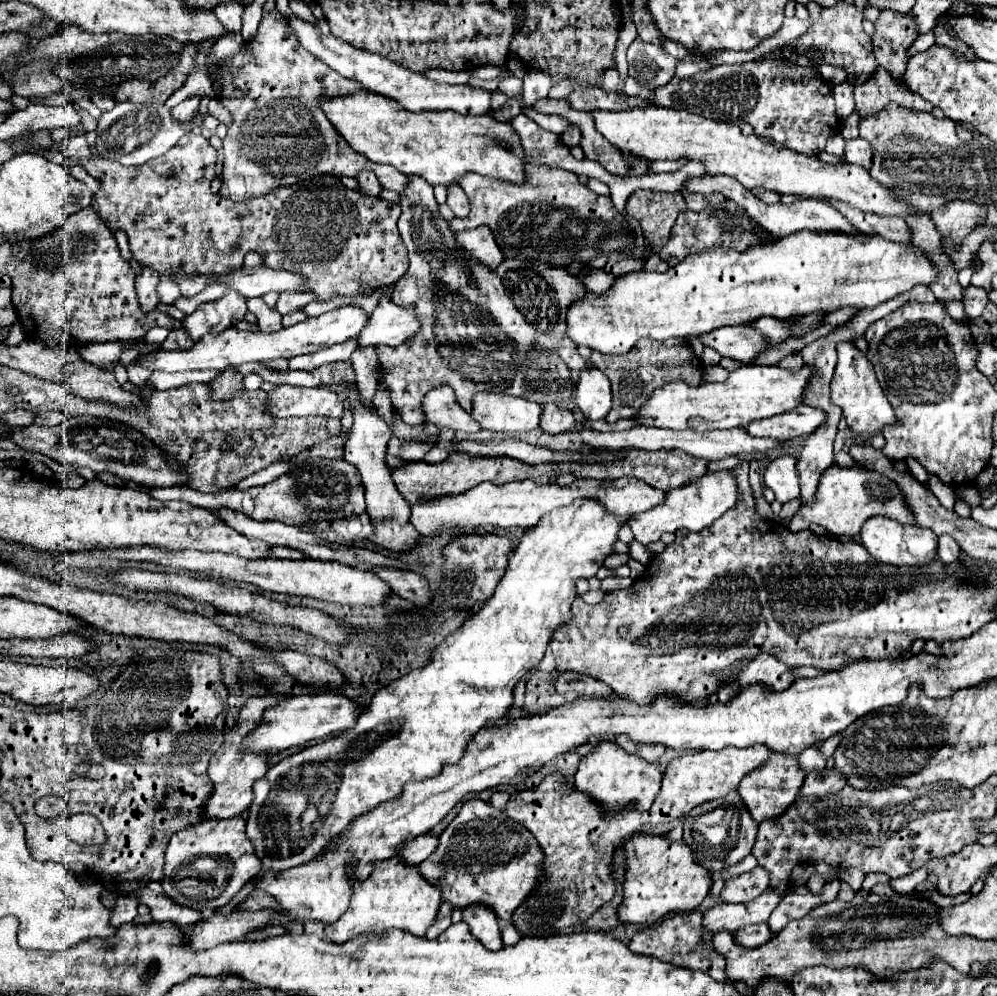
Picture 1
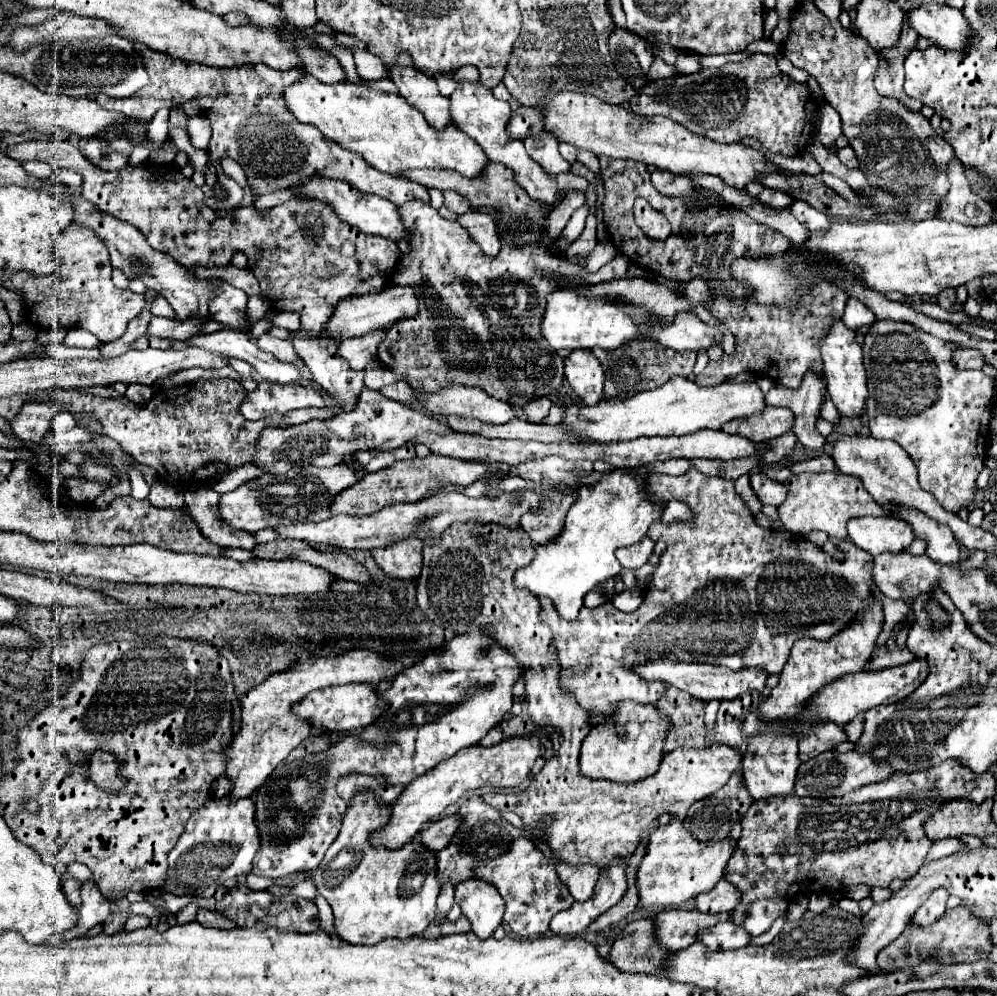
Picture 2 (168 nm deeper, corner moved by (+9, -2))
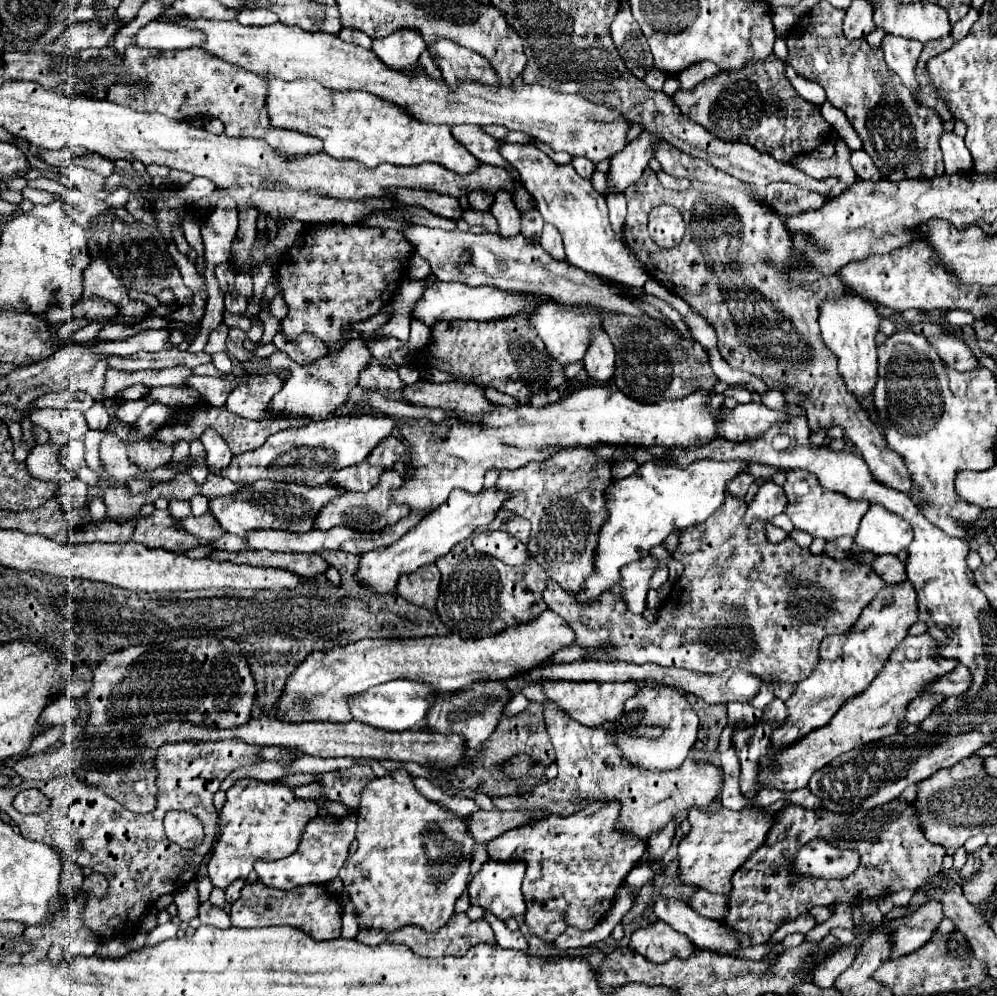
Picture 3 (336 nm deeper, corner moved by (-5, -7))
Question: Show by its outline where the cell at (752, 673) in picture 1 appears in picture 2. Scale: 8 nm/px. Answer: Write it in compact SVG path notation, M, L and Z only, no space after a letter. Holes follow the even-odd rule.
M657 659L657 661L647 661L647 663L639 663L631 667L637 675L641 675L647 681L663 681L671 687L677 687L681 691L687 691L689 695L693 695L695 699L701 701L733 701L743 693L749 691L765 691L765 679L767 673L761 667L751 667L751 669L739 669L733 671L729 667L717 667L717 665L705 665L705 663L683 663L683 661L671 661L671 659Z

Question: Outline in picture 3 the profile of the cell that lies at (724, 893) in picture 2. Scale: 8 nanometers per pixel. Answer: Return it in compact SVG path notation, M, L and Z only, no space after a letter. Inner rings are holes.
M697 890L687 904L695 908L701 916L707 916L711 920L721 920L723 916L727 916L727 896L717 896L711 892Z

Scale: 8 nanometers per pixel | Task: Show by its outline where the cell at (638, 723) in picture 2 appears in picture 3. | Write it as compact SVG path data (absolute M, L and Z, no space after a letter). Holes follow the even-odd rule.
M673 686L641 687L639 692L625 702L625 716L619 718L619 724L627 726L659 726L663 728L663 734L659 738L637 738L627 736L627 732L619 728L609 728L609 736L615 742L615 746L621 750L623 758L637 766L639 770L647 772L667 772L675 770L683 764L683 760L689 756L689 750L693 748L697 740L699 718L691 708L682 690Z

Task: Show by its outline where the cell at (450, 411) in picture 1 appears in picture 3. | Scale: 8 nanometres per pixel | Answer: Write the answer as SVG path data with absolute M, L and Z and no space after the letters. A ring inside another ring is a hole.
M373 358L373 362L361 372L359 376L359 386L365 388L377 388L381 392L391 392L391 394L399 394L403 392L403 388L407 386L403 380L399 380L397 370L387 368L387 366L379 366L377 360Z

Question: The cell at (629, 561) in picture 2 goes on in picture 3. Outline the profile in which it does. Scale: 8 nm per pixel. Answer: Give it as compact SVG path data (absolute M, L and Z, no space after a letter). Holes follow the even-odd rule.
M645 556L639 562L623 566L623 578L621 578L621 588L623 588L623 600L627 602L629 610L633 614L643 614L645 610L645 596L649 590L649 580L653 572L657 570L657 558L655 556Z

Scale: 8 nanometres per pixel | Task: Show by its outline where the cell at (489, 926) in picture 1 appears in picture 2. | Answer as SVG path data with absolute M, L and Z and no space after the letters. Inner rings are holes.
M481 879L459 883L455 887L455 901L461 905L463 915L471 921L473 933L481 939L491 937L501 925L505 901L493 883L485 883Z

